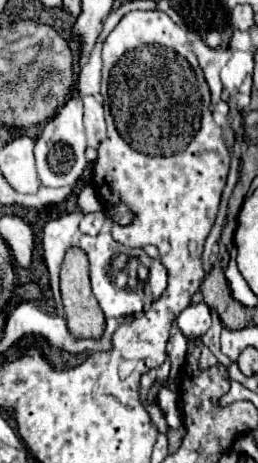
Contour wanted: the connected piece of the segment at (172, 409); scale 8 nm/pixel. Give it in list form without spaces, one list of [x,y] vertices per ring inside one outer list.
[[[162,388],[158,394],[158,404],[166,414],[166,422],[170,430],[176,430],[182,426],[182,416],[180,416],[180,408],[178,408],[178,394],[172,392],[170,388]]]

